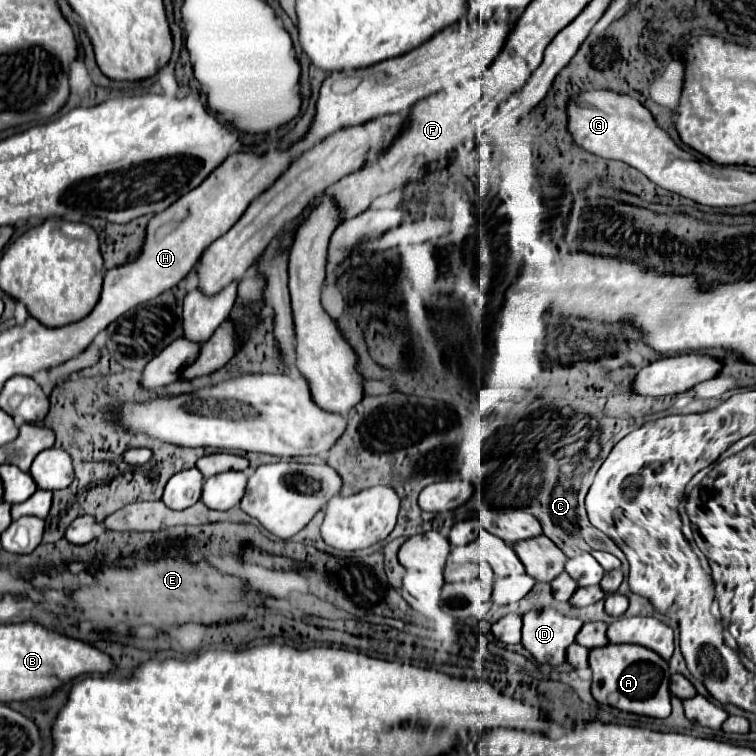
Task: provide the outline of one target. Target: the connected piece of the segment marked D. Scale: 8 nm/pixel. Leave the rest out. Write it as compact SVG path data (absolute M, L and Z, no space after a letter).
M554 608L530 610L524 614L522 644L540 664L560 666L566 662L566 648L574 642L582 620L562 616Z

